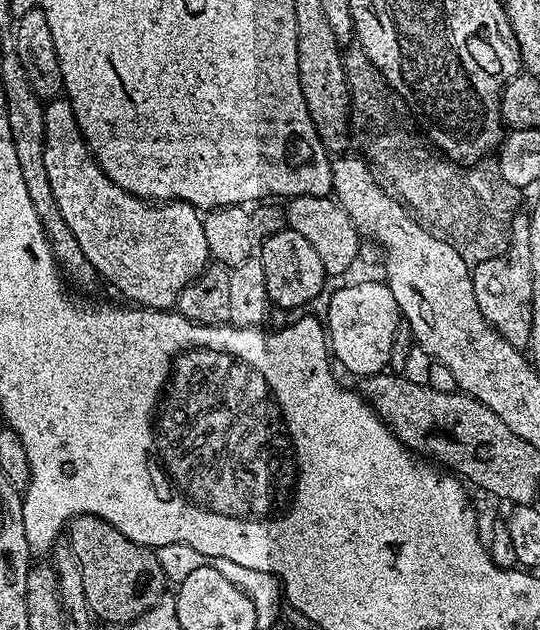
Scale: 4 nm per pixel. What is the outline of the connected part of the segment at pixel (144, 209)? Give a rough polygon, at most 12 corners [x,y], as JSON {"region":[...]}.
{"region":[[66,97],[45,176],[92,271],[171,310],[209,264],[200,211],[117,188]]}

